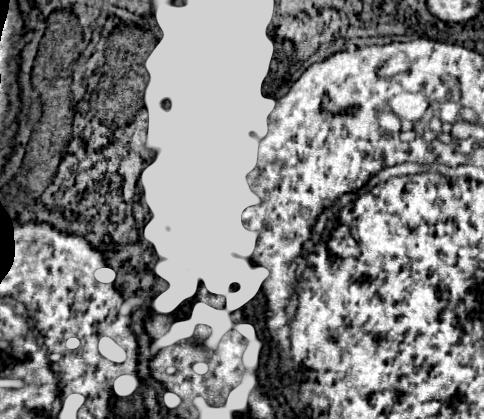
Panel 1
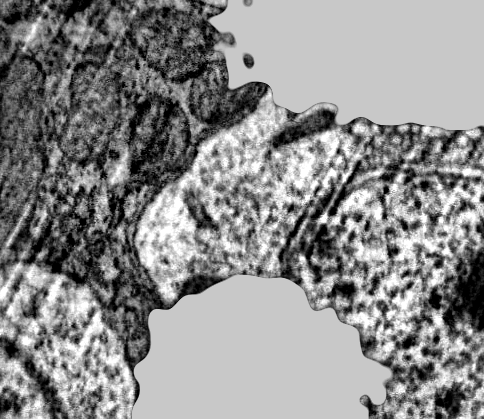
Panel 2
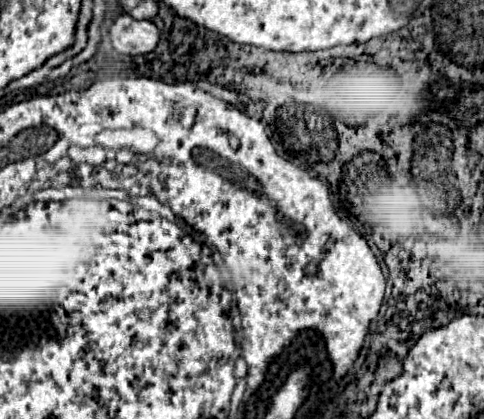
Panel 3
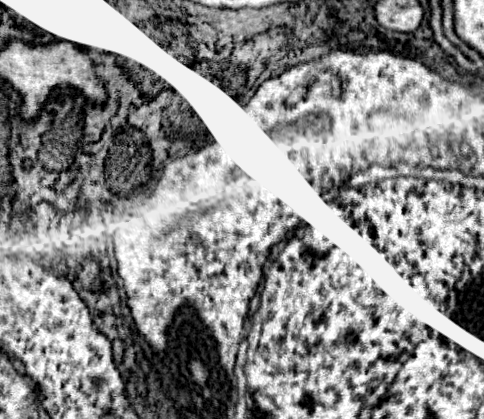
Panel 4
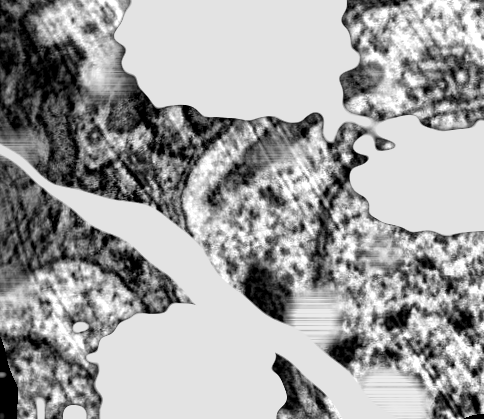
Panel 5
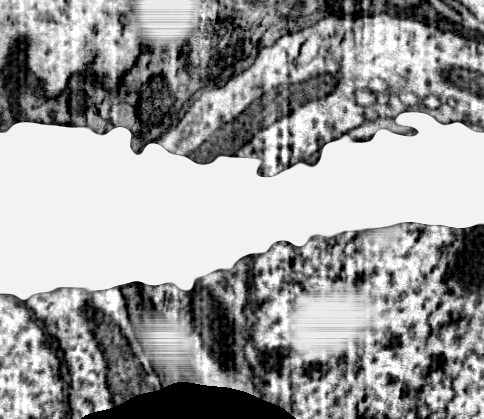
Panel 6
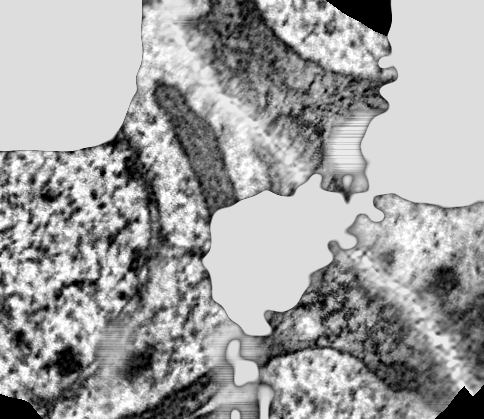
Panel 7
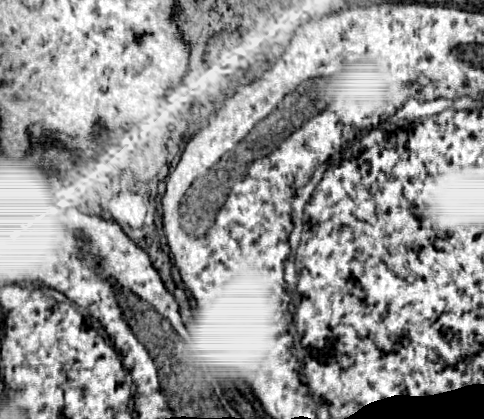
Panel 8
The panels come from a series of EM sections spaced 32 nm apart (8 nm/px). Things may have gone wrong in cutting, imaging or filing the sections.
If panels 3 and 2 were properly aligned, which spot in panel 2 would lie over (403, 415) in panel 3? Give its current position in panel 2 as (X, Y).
(103, 362)

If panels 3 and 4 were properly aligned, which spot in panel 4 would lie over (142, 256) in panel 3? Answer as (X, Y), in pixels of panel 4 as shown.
(376, 232)

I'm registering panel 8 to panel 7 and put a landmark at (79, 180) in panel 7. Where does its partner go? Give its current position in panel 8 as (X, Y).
(399, 187)

